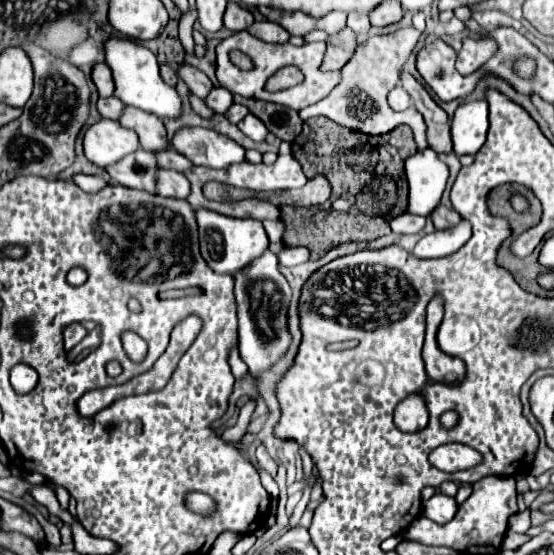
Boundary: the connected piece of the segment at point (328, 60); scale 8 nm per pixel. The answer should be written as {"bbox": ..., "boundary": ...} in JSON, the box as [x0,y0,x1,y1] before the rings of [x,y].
{"bbox":[321,28,357,72],"boundary":[[[343,28],[337,34],[329,36],[326,44],[327,49],[325,58],[321,62],[321,70],[323,72],[339,70],[341,64],[345,64],[353,56],[353,50],[355,50],[355,44],[357,44],[357,36],[349,28]]]}

